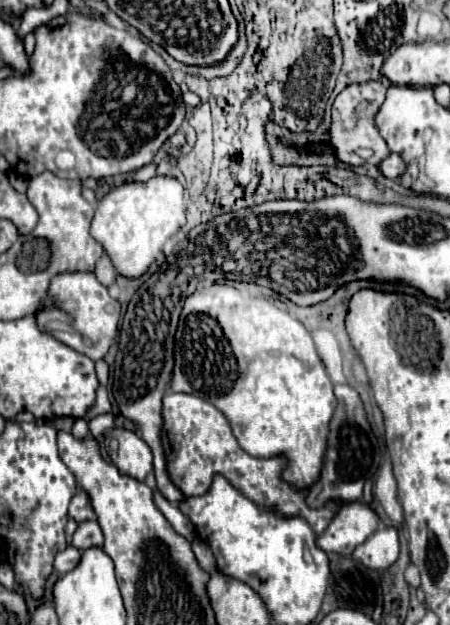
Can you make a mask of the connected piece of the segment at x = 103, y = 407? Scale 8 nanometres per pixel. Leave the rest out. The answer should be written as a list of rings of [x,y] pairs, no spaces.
[[[99,387],[97,389],[97,395],[95,395],[95,403],[87,409],[87,413],[83,415],[85,421],[91,421],[95,415],[99,413],[109,413],[111,411],[111,403],[109,403],[109,395],[107,395],[107,389],[105,387]]]

